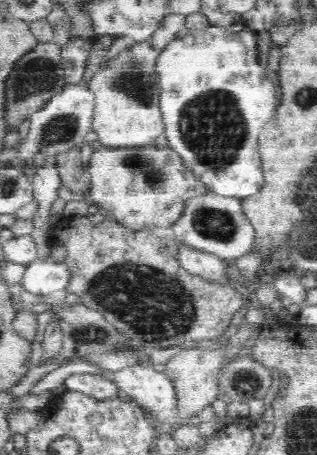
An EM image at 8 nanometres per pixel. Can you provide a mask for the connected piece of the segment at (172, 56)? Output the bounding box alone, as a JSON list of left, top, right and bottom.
[158,20,277,199]

